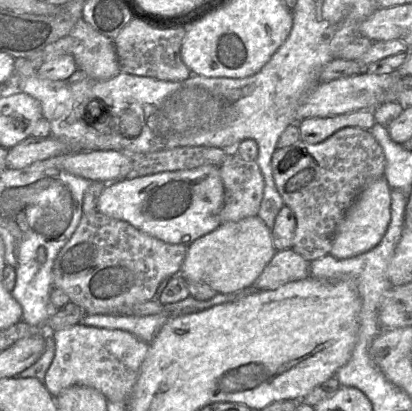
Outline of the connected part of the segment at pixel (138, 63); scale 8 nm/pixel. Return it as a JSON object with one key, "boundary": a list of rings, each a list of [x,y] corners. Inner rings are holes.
{"boundary":[[[132,18],[114,39],[120,71],[164,81],[186,80],[191,76],[191,70],[181,58],[185,33],[184,27],[163,29]]]}

